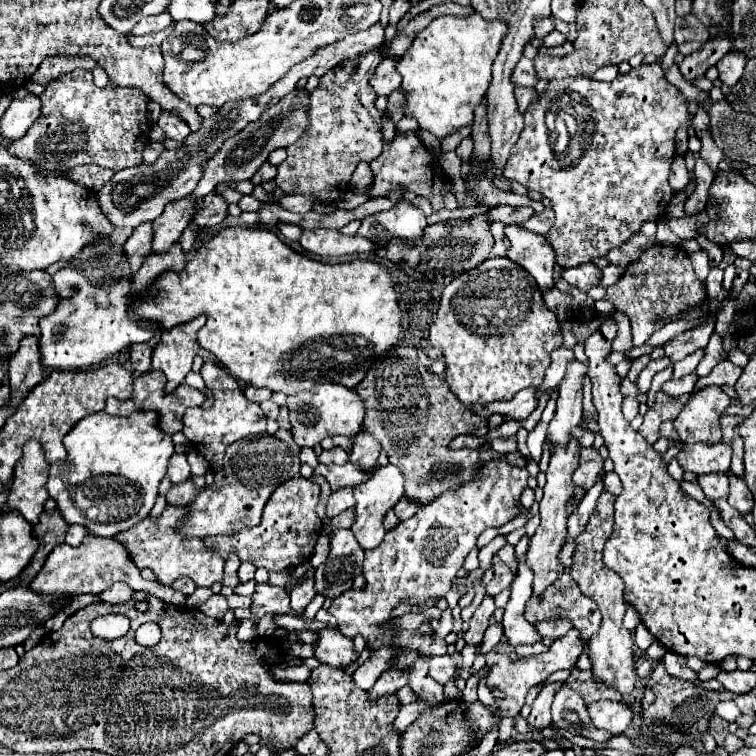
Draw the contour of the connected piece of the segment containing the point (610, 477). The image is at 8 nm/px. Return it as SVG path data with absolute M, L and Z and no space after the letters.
M607 473L605 475L605 491L613 493L613 495L621 493L621 481L619 481L617 473Z

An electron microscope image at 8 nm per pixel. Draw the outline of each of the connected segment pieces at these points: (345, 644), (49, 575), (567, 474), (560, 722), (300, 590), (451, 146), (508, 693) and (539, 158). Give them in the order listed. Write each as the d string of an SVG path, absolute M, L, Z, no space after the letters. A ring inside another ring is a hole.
M331 627L319 631L319 641L315 643L315 657L335 669L345 669L359 659L353 641Z
M85 535L83 543L79 547L71 547L67 543L57 545L49 553L41 571L29 583L29 589L39 595L47 595L51 601L57 601L59 597L73 597L73 595L83 595L83 593L97 595L117 581L127 583L133 591L145 591L149 595L163 599L165 603L171 603L171 605L183 605L187 599L185 593L175 591L173 587L159 585L157 581L145 581L141 577L139 569L135 567L135 563L131 561L131 557L127 555L127 549L121 543L117 543L113 537L99 539L95 535Z
M573 437L571 443L567 447L559 447L559 451L553 451L551 461L549 461L549 469L547 469L547 485L543 487L545 495L539 503L539 513L541 513L541 525L537 529L537 533L533 535L531 543L529 543L529 551L525 555L527 565L533 569L535 573L535 581L533 581L533 591L541 593L541 587L549 587L561 573L563 573L563 565L559 561L559 553L565 545L567 539L567 499L571 499L575 483L571 479L577 463L579 463L579 439Z
M563 685L561 691L555 695L555 701L553 701L553 723L557 727L567 729L573 735L587 737L587 739L591 739L595 743L607 743L613 737L611 733L599 731L597 727L593 727L581 695L577 691L569 689L567 685Z
M303 579L299 585L295 585L295 589L291 591L291 609L293 611L301 611L305 609L311 599L315 597L315 583L313 579Z
M467 126L445 137L441 141L441 149L443 153L445 153L445 151L454 151L464 138L471 135L471 131L471 126Z
M571 629L565 637L557 639L551 649L547 653L541 653L541 655L535 655L535 657L527 657L527 659L517 659L515 663L499 663L491 669L491 673L487 675L487 685L489 689L499 689L505 693L505 699L497 699L497 707L499 707L499 713L503 717L517 717L523 703L525 703L525 695L531 687L535 687L537 683L543 683L551 673L559 671L559 669L573 669L577 659L581 657L581 653L585 651L587 643L583 643L579 631Z
M659 63L631 69L625 75L617 75L611 83L587 77L555 79L539 99L531 103L519 141L505 163L503 177L551 199L555 225L547 231L545 239L551 243L559 267L569 269L605 257L611 249L627 243L631 235L639 233L645 221L657 221L665 213L675 195L667 183L675 157L675 131L685 123L689 123L687 101L681 91L665 79ZM547 117L553 119L551 125Z

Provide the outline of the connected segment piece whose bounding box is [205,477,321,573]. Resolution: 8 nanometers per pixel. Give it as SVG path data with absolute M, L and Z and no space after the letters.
M303 477L289 479L267 501L259 527L251 527L235 535L205 537L205 543L223 559L227 559L231 551L235 551L241 561L249 561L255 567L265 567L269 573L295 569L297 565L305 563L311 557L311 551L315 549L315 541L321 531L321 519L315 513L319 493L321 493L319 485L311 483L309 479Z

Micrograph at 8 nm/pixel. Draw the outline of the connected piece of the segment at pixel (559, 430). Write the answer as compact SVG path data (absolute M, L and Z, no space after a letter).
M573 361L559 385L557 411L549 423L549 437L553 447L567 445L571 439L569 431L581 423L583 417L583 377L587 375L587 365Z

